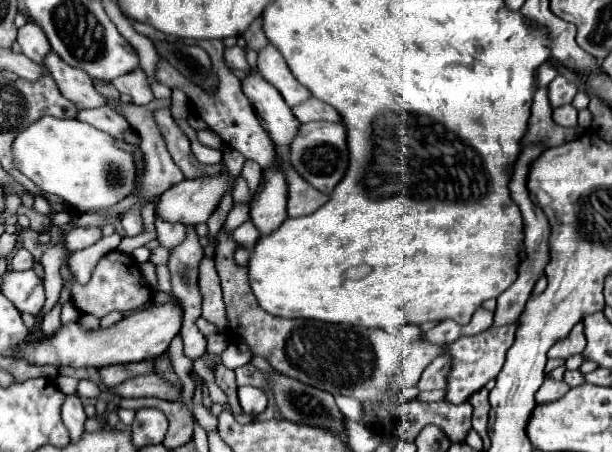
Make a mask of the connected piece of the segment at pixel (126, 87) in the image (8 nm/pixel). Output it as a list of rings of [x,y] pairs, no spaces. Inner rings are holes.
[[[135,68],[133,72],[115,78],[113,86],[119,92],[129,92],[131,98],[133,98],[133,104],[149,104],[153,100],[151,84],[149,84],[147,74],[143,72],[143,68]]]

